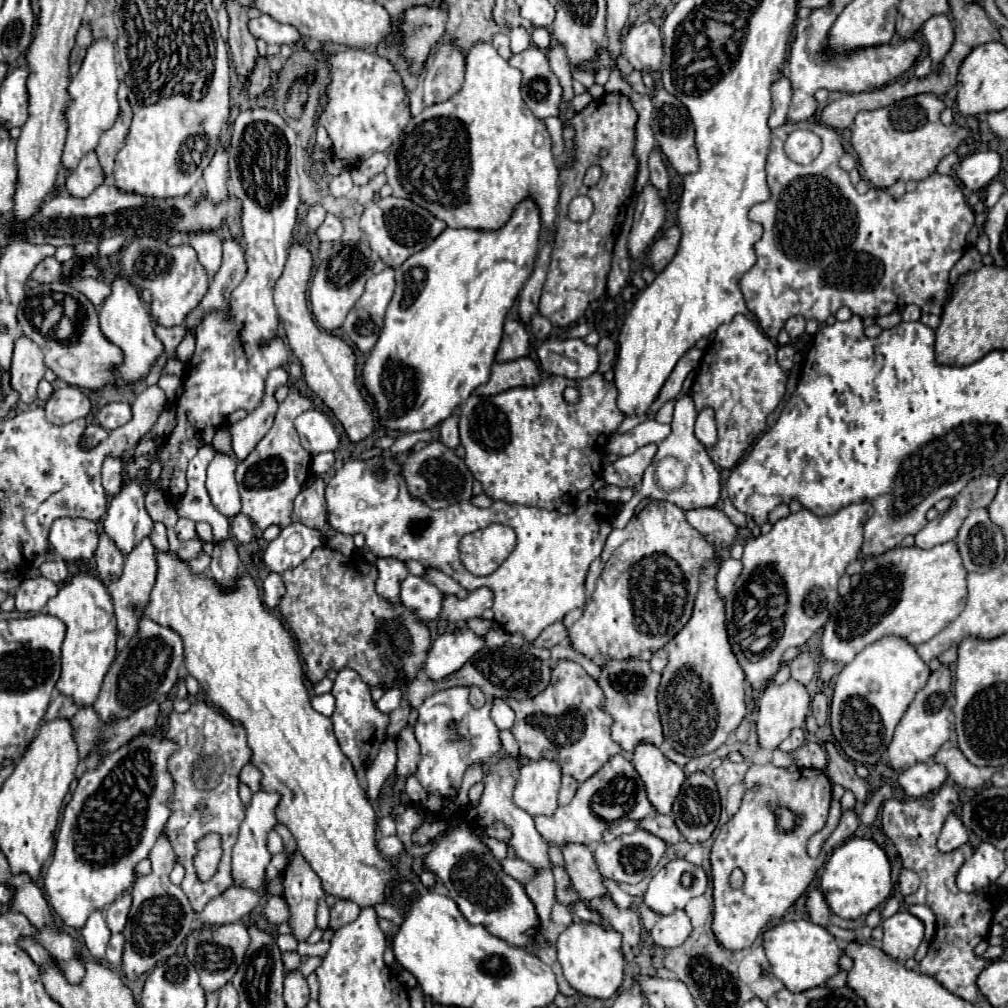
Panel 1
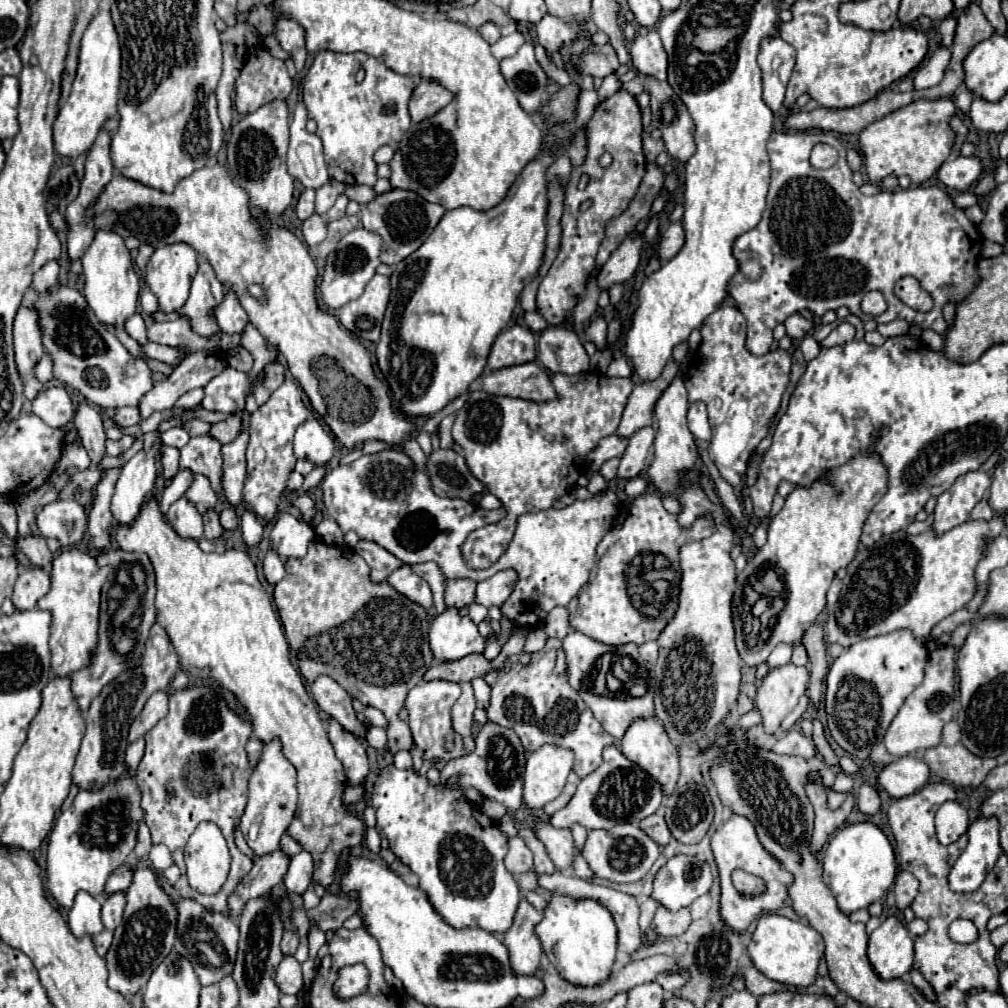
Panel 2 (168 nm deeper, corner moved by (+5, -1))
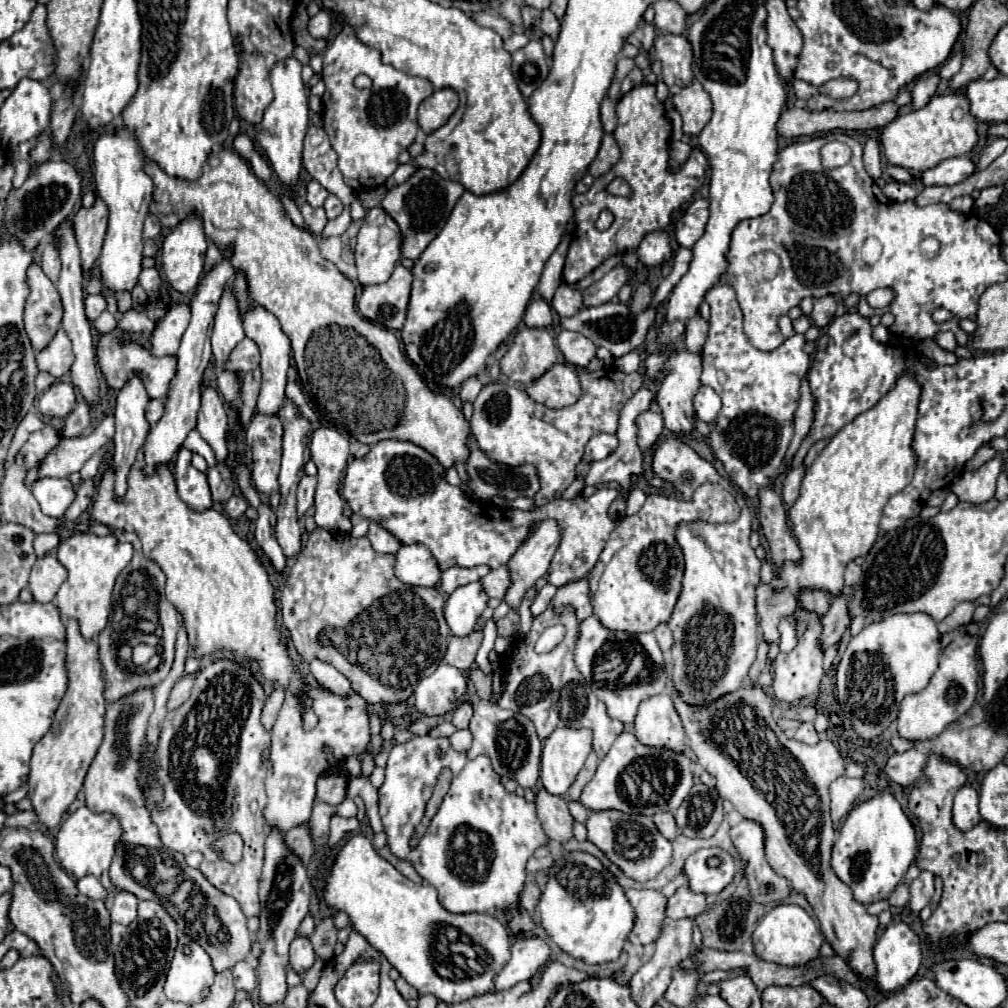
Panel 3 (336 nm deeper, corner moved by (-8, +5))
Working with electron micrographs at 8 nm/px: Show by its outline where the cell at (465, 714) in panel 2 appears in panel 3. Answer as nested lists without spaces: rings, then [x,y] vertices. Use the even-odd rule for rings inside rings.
[[[463,704],[463,706],[459,706],[457,708],[457,712],[453,714],[453,724],[457,726],[457,728],[467,728],[467,724],[469,724],[469,720],[471,720],[471,714],[473,714],[473,708],[469,706],[469,704]]]

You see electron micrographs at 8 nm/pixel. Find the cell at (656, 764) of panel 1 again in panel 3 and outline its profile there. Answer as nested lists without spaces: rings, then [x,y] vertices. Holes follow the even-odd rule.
[[[667,694],[649,696],[639,704],[635,736],[641,744],[647,746],[675,748],[675,752],[685,752],[685,732]]]

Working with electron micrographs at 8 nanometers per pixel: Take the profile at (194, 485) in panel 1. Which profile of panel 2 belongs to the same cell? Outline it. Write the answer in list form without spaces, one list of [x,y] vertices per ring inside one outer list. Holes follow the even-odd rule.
[[[194,472],[192,476],[194,478],[192,478],[190,488],[186,490],[186,498],[194,504],[194,508],[200,514],[206,514],[208,510],[218,506],[218,496],[210,490],[210,482],[206,482],[206,476],[202,476],[198,472]]]

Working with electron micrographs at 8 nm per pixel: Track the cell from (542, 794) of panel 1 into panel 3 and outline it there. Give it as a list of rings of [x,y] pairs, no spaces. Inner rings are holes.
[[[557,728],[543,740],[539,778],[547,792],[563,796],[569,790],[591,752],[591,738],[587,728]]]

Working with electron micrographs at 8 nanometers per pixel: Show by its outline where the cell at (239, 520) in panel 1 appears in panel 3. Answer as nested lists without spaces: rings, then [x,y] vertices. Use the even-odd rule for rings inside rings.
[[[235,494],[235,496],[231,496],[231,498],[223,504],[223,508],[225,508],[227,516],[239,518],[239,516],[247,510],[247,500],[245,500],[241,494]]]

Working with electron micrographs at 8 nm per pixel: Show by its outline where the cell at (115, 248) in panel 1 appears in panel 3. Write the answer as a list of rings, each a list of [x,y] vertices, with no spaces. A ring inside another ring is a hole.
[[[153,214],[147,216],[145,220],[145,228],[143,228],[143,238],[149,240],[149,238],[157,238],[161,234],[161,224],[159,224],[159,218],[155,218]]]

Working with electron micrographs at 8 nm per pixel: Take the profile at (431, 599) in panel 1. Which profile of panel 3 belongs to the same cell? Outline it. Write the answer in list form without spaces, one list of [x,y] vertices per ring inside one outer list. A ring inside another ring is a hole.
[[[423,544],[401,546],[395,552],[395,576],[409,586],[435,586],[439,582],[439,566]]]

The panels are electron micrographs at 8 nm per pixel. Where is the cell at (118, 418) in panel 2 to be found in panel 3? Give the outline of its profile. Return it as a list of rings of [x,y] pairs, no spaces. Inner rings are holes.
[[[151,400],[147,406],[147,420],[153,424],[157,424],[163,416],[163,400]]]

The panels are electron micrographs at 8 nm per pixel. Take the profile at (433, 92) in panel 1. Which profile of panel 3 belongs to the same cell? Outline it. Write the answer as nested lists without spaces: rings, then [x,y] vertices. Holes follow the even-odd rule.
[[[445,88],[445,90],[435,90],[431,94],[431,98],[423,100],[423,104],[419,106],[419,126],[425,134],[435,132],[437,128],[441,128],[449,116],[457,110],[459,106],[459,98],[453,90]]]

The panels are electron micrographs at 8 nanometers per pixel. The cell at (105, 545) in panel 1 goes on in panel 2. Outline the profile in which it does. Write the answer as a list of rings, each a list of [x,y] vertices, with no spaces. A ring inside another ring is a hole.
[[[120,468],[106,470],[94,488],[94,502],[88,514],[88,532],[92,536],[92,546],[100,552],[112,548],[112,514],[110,514],[110,498],[114,492],[114,484],[118,480]]]

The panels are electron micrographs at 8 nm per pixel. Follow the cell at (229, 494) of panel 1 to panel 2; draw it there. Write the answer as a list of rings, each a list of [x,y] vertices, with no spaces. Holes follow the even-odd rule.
[[[210,436],[190,438],[180,450],[179,471],[189,468],[202,472],[216,494],[222,494],[222,452],[220,442]]]

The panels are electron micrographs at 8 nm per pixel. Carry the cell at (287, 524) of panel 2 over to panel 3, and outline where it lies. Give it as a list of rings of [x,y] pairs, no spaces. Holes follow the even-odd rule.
[[[303,476],[299,482],[299,490],[297,490],[297,512],[299,518],[307,512],[309,506],[313,506],[313,494],[315,494],[315,486],[317,486],[317,478],[315,476]]]

